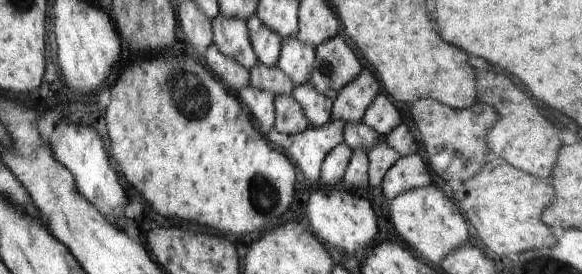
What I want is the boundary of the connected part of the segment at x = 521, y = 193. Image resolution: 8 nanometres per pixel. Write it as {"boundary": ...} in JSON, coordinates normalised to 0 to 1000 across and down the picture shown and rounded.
{"boundary":[[[847,566],[814,646],[802,653],[792,672],[792,686],[780,701],[780,737],[789,741],[790,770],[816,825],[820,861],[833,883],[833,898],[857,934],[875,934],[899,912],[916,912],[916,905],[940,905],[957,891],[957,865],[947,854],[947,832],[930,810],[931,774],[954,730],[955,708],[950,679],[940,664]]]}

